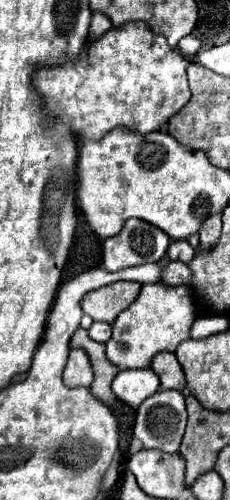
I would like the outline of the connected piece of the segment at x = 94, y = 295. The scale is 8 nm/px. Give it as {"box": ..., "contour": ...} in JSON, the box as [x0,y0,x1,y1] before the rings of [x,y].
{"box":[82,281,142,323],"contour":[[[118,281],[108,287],[100,287],[84,297],[82,311],[94,321],[114,323],[118,313],[128,309],[130,303],[138,297],[140,289],[142,285],[134,281]]]}

